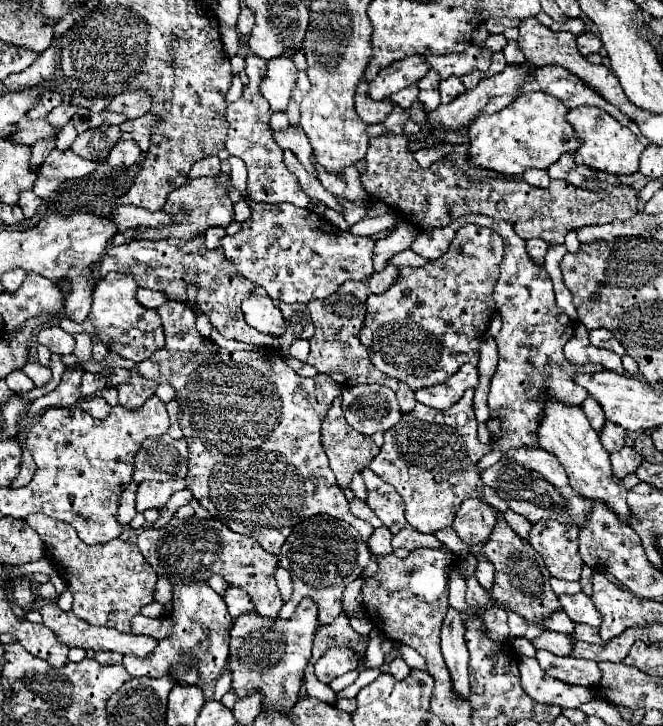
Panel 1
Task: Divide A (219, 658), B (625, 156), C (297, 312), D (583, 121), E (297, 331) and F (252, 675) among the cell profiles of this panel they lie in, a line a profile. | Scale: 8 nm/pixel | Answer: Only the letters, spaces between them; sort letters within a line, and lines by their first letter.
A
B D
C E
F

